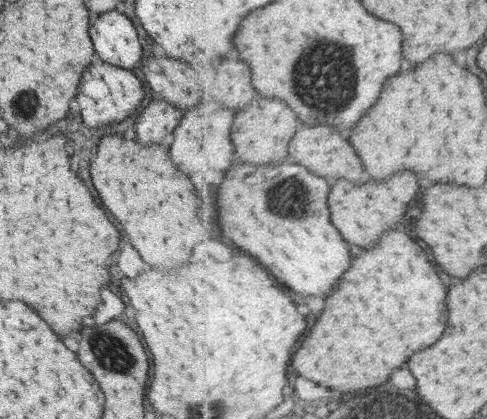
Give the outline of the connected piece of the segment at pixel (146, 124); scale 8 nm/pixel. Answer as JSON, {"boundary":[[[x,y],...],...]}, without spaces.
{"boundary":[[[154,96],[148,107],[136,116],[133,127],[136,129],[137,141],[142,144],[156,144],[164,136],[172,134],[182,118],[183,110],[170,106],[164,100]]]}

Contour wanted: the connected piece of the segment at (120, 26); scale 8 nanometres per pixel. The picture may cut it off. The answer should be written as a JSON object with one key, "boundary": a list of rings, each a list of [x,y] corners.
{"boundary":[[[116,10],[102,14],[90,28],[96,54],[114,66],[130,71],[142,60],[142,45],[128,17]]]}

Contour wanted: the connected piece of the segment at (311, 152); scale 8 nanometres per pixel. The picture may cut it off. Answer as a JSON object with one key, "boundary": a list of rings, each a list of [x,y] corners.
{"boundary":[[[316,125],[316,128],[302,128],[302,132],[298,132],[292,140],[290,152],[290,160],[298,162],[302,166],[310,166],[312,172],[322,174],[322,176],[332,176],[334,182],[340,178],[348,178],[348,180],[360,184],[366,180],[364,161],[351,143],[349,135],[338,128],[320,125]]]}

